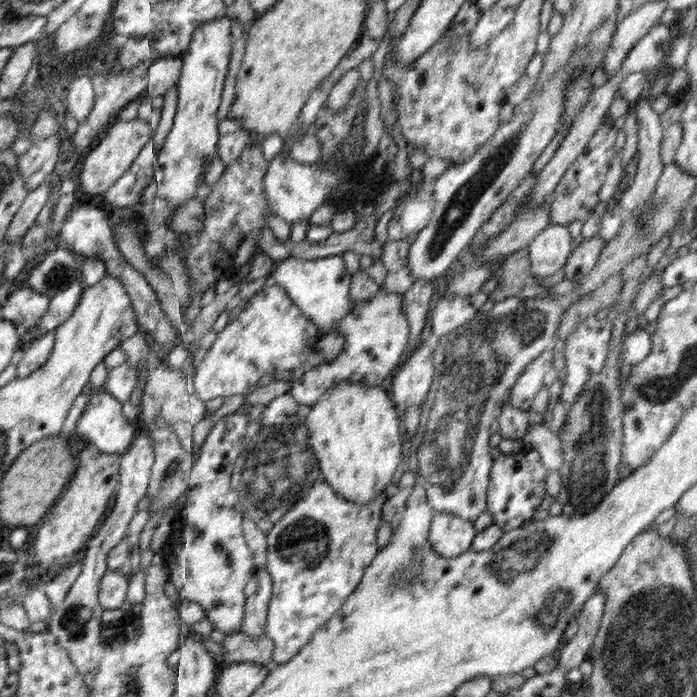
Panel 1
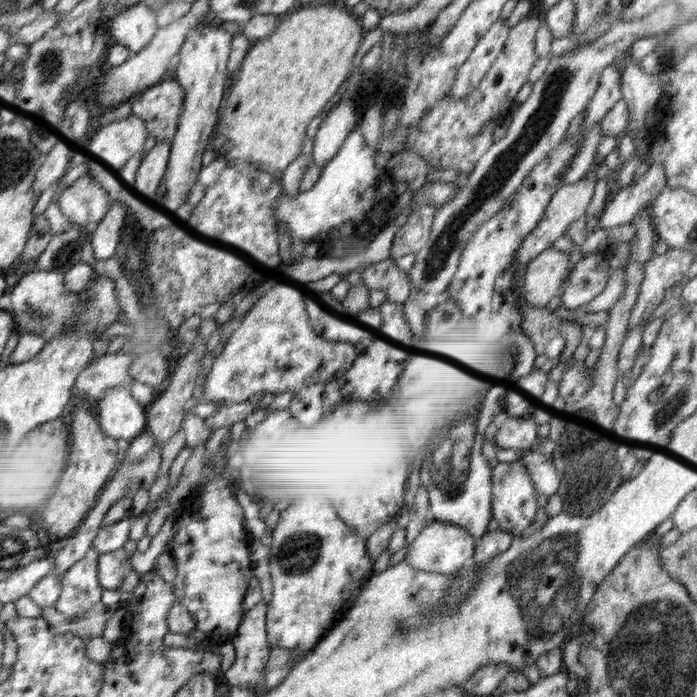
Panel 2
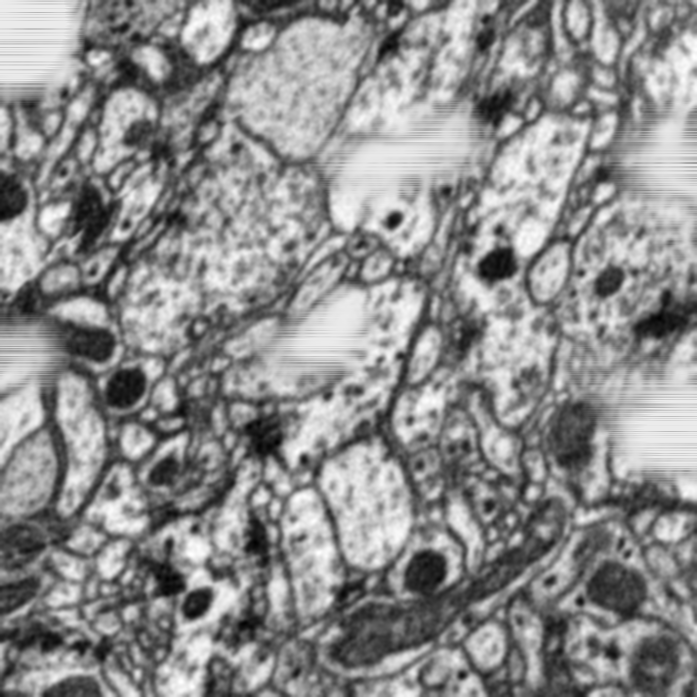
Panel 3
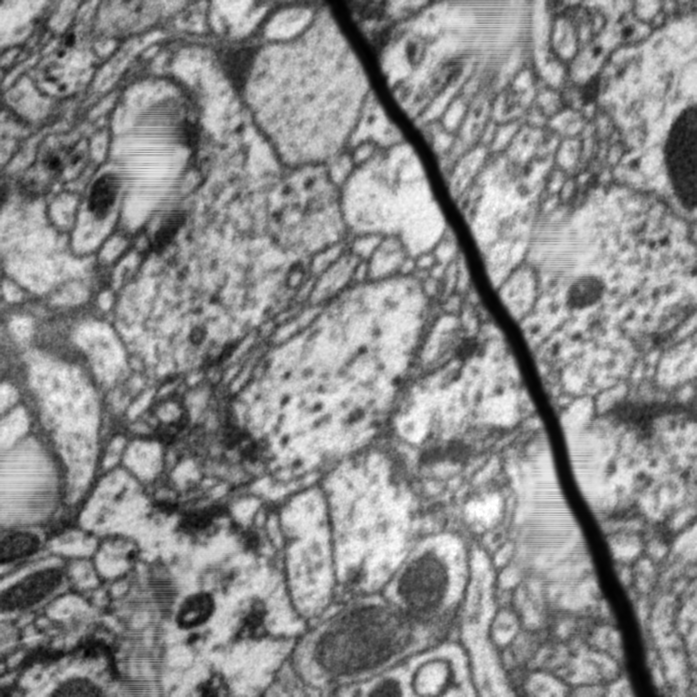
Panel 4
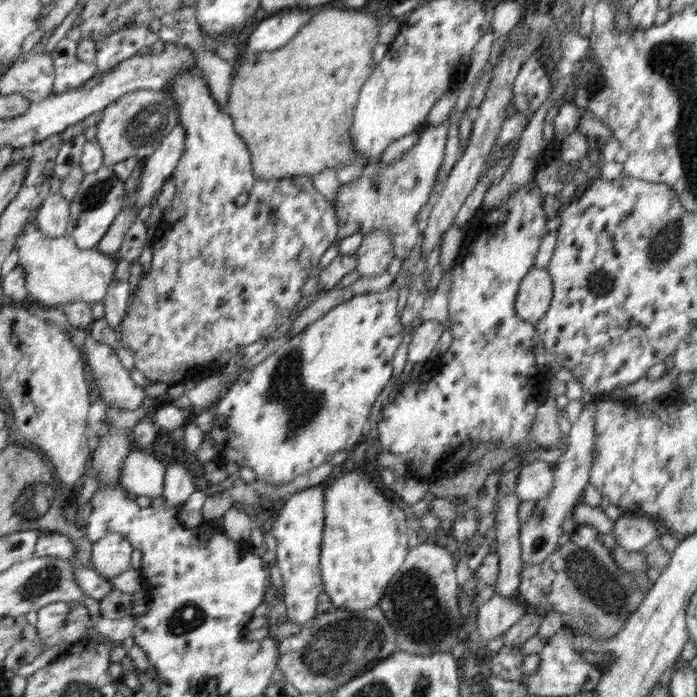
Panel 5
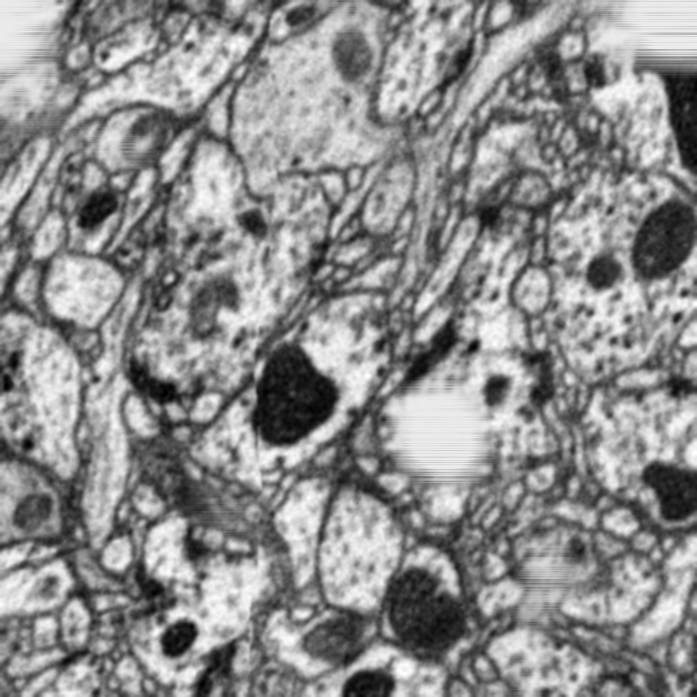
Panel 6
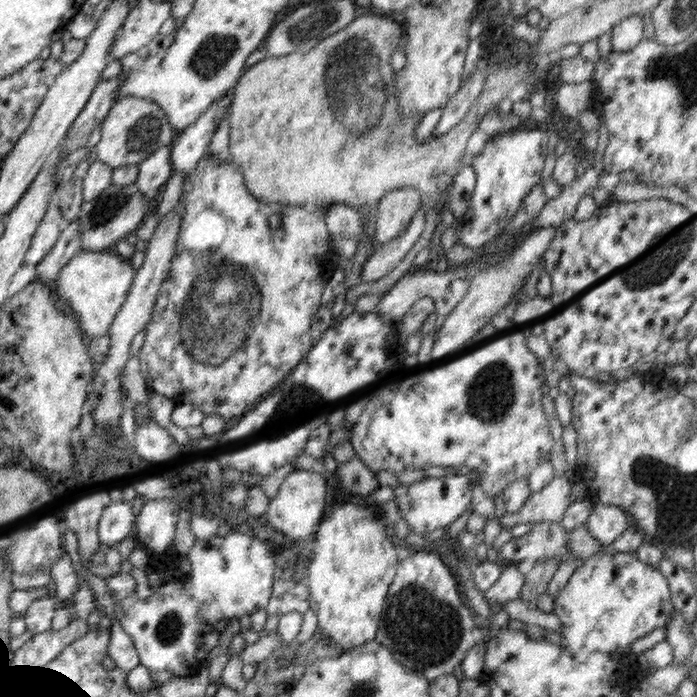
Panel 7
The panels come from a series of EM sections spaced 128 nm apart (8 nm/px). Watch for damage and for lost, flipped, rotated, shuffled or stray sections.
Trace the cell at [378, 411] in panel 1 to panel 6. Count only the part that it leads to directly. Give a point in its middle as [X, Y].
[363, 543]

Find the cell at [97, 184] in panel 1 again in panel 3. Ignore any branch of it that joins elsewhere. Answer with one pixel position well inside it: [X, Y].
[125, 106]

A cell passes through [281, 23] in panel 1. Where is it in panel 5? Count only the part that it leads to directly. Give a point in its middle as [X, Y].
[294, 107]

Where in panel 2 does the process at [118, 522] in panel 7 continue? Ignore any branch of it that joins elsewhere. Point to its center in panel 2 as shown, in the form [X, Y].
[113, 568]

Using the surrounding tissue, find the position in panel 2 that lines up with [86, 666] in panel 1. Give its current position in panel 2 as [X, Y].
[88, 649]

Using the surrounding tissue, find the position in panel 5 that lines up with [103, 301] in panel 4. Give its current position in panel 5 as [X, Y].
[98, 303]

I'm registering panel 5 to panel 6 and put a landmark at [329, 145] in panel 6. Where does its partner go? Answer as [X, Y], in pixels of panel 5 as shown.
[329, 155]

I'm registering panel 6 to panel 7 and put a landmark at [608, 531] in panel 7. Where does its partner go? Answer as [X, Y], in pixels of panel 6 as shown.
[611, 527]

